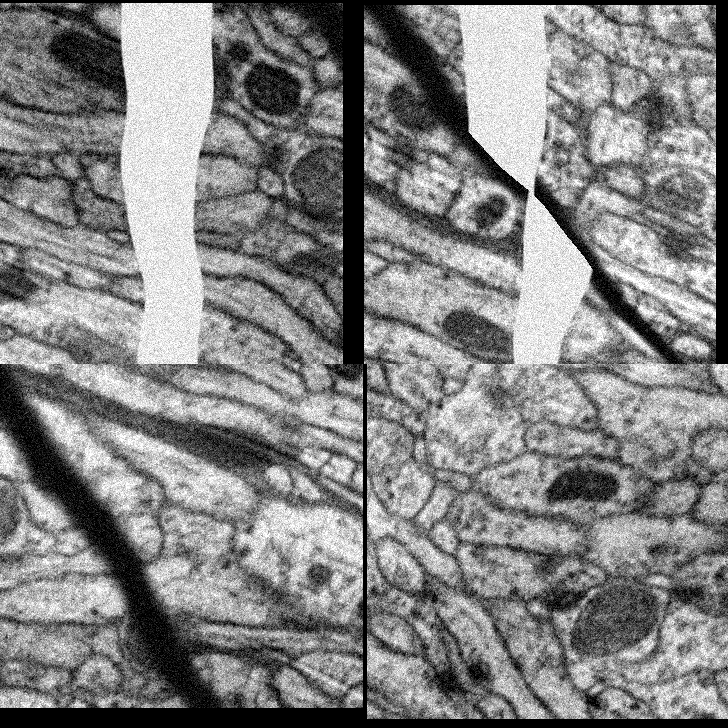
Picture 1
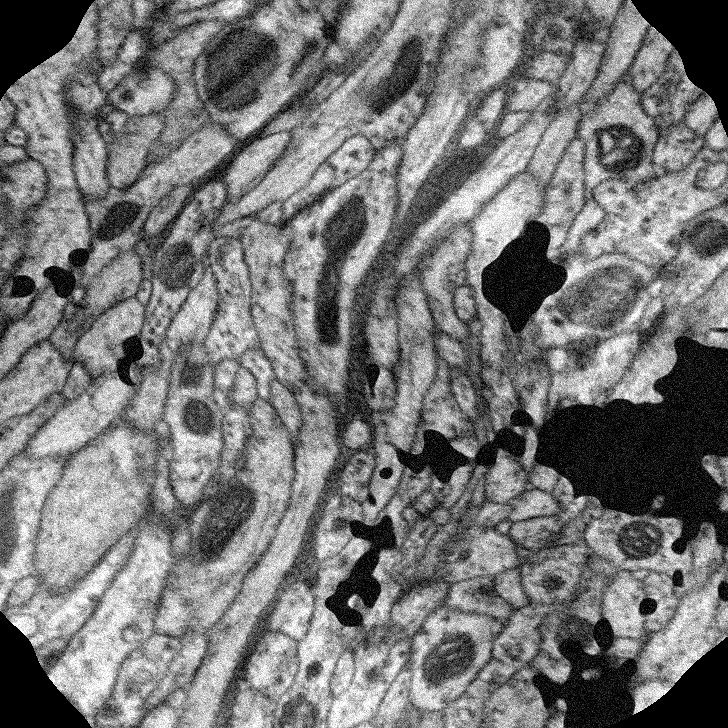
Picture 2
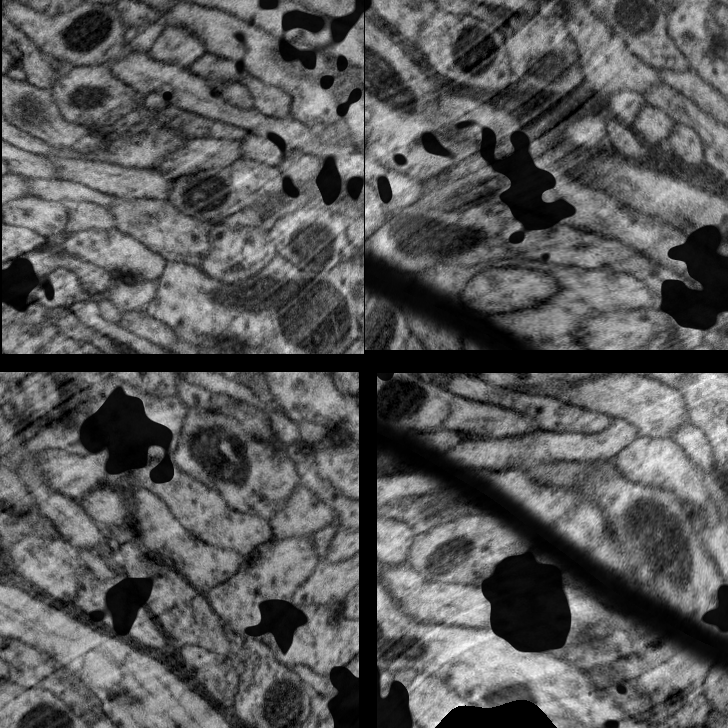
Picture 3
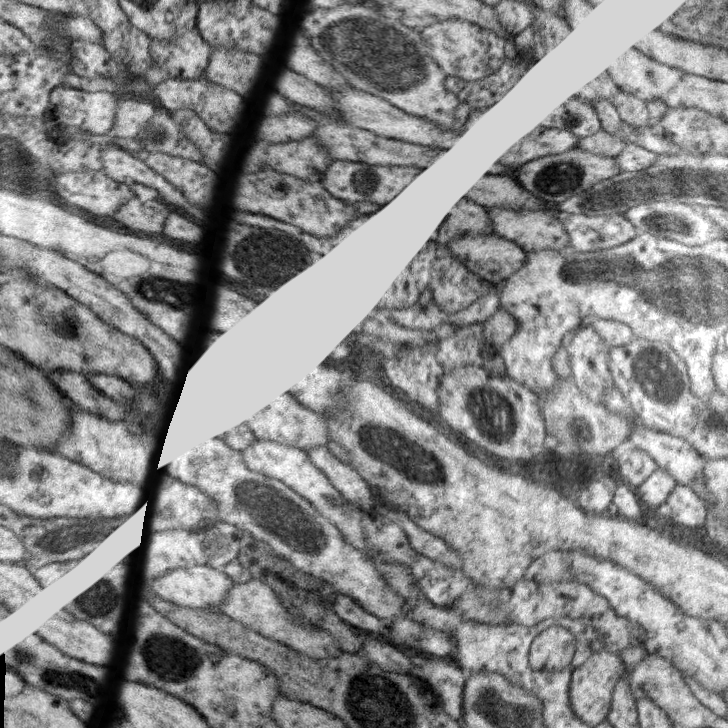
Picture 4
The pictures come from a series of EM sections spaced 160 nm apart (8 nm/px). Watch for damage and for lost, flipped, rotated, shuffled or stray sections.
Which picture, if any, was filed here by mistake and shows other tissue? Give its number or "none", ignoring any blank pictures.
none

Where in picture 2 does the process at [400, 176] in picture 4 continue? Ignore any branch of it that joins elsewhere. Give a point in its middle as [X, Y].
[506, 481]

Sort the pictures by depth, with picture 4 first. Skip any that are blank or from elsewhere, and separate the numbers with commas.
4, 3, 2, 1

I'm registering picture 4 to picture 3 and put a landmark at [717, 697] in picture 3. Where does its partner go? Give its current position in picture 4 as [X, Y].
[299, 723]

